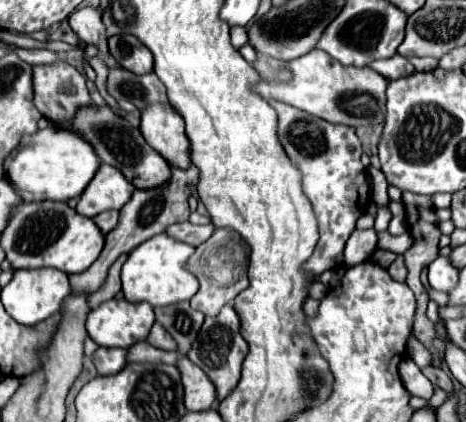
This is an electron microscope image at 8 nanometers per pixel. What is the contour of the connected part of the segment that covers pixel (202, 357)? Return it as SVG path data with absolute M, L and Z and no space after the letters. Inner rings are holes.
M228 304L222 308L222 312L216 318L204 320L204 324L198 332L198 340L194 340L192 348L188 350L188 358L192 360L192 364L196 364L198 368L202 368L206 372L206 376L216 386L218 400L224 400L236 388L236 384L240 380L240 366L242 366L246 352L248 352L248 344L240 334L238 314Z

